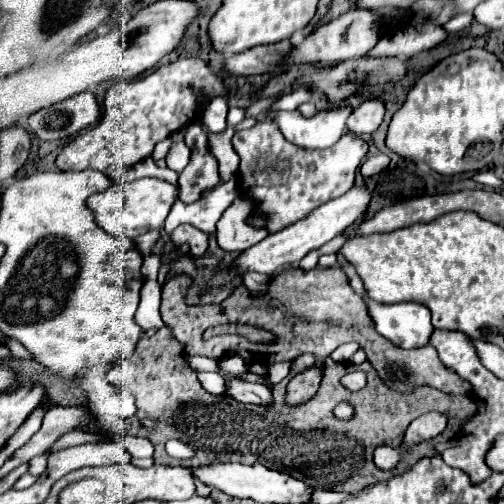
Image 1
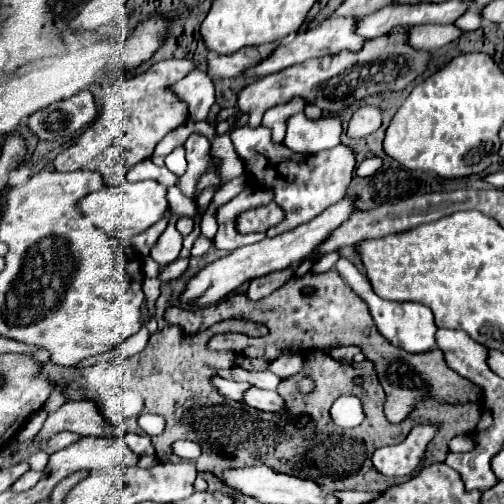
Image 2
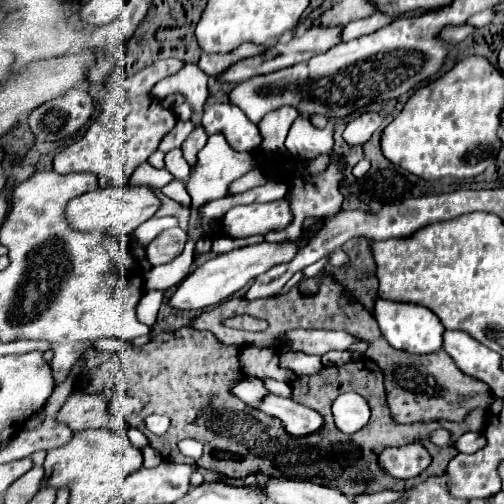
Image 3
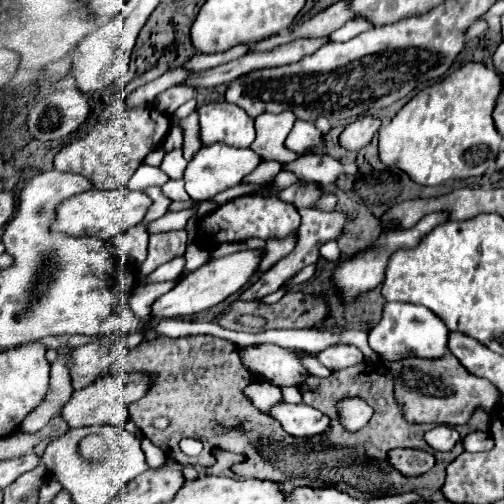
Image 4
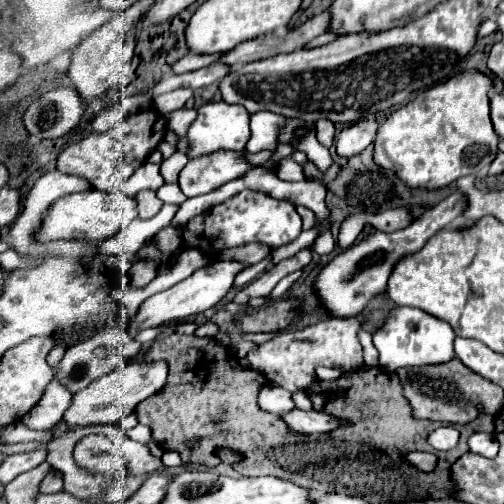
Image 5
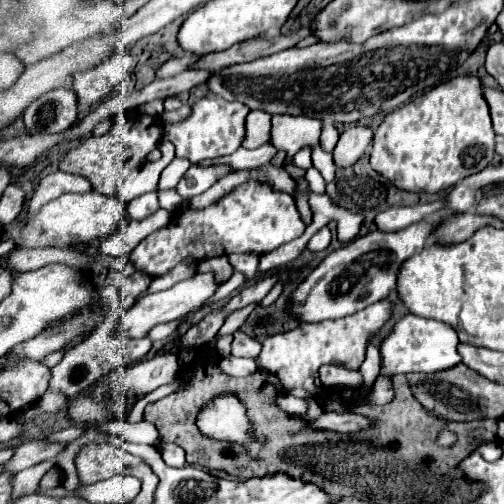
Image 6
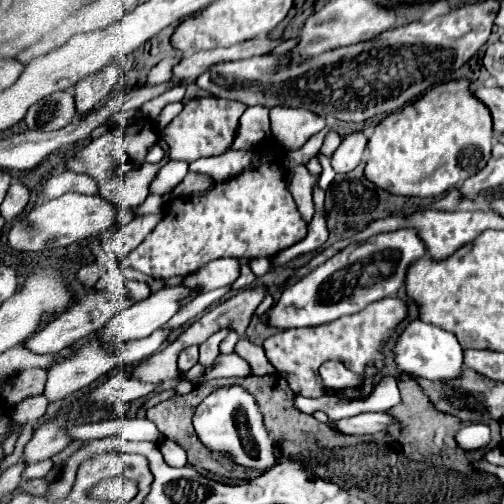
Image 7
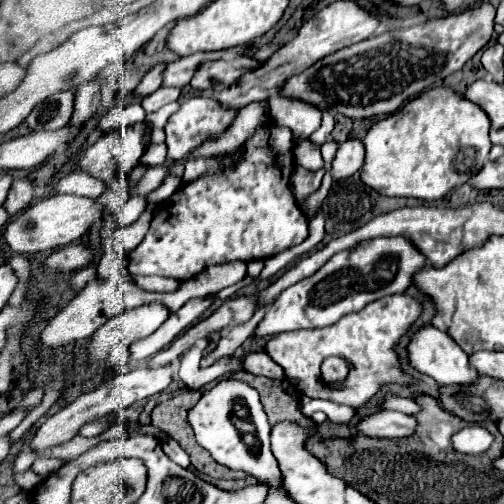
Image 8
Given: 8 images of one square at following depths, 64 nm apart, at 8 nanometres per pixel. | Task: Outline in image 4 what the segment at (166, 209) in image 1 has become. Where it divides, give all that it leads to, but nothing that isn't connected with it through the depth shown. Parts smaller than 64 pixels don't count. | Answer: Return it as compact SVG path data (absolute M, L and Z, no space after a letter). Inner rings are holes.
M128 188L120 190L88 190L84 194L76 194L60 204L56 214L54 228L66 232L70 236L94 236L102 240L112 240L126 232L128 228L140 224L152 206L152 198L146 192L132 192Z

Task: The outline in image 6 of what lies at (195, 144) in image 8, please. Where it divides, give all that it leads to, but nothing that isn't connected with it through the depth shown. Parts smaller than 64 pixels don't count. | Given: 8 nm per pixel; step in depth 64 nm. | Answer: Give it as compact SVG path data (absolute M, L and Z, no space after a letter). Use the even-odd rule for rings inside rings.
M202 98L192 106L192 116L180 124L172 124L164 128L164 136L176 146L176 156L188 158L190 162L212 160L218 156L228 156L236 152L244 142L244 128L248 108L240 102L228 102L224 98Z

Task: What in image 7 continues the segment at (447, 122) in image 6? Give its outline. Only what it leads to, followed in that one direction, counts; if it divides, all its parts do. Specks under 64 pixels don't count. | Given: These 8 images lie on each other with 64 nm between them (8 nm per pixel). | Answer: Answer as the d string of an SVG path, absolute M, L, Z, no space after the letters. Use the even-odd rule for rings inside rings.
M450 80L428 90L424 96L416 98L408 106L388 114L374 130L368 142L368 162L366 176L376 186L390 190L392 194L402 196L420 196L420 198L436 198L446 190L456 188L462 180L480 172L490 160L492 150L492 118L484 102L480 102L470 90L470 80Z

